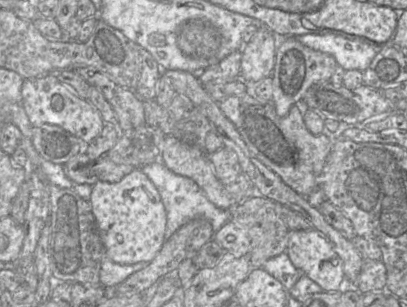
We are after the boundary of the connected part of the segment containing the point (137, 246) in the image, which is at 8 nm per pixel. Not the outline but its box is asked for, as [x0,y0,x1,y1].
[89,169,167,265]

